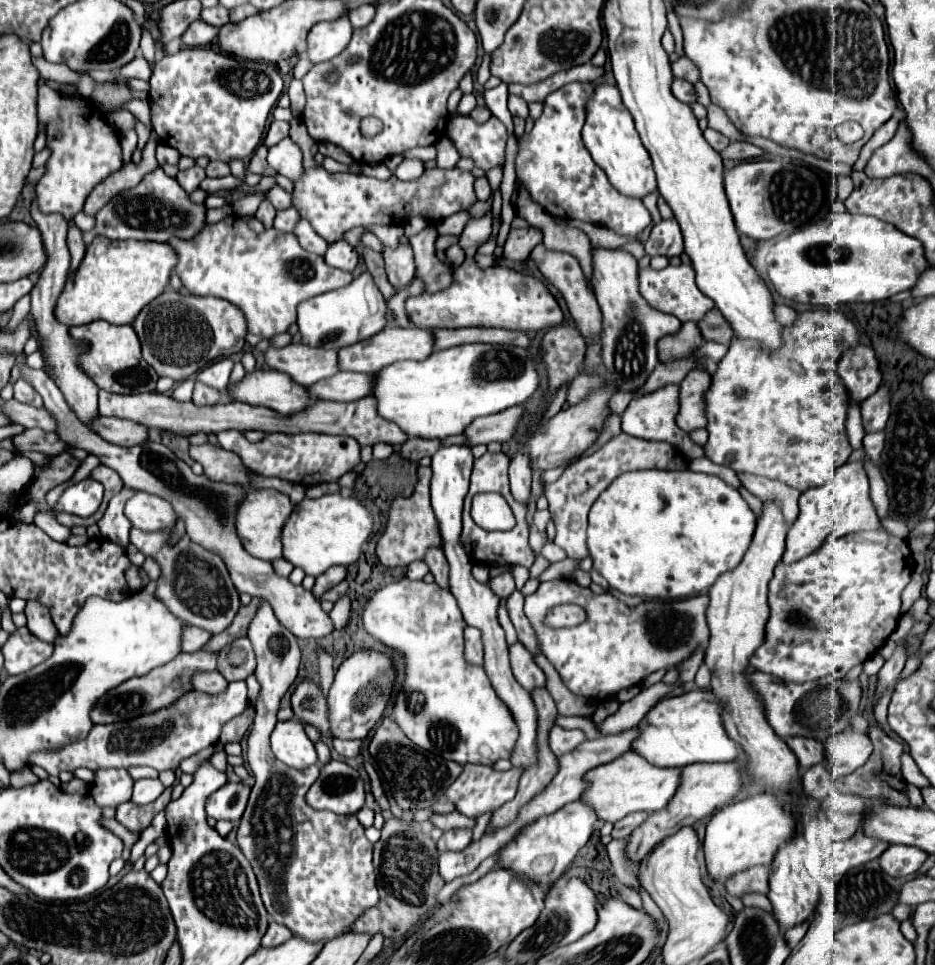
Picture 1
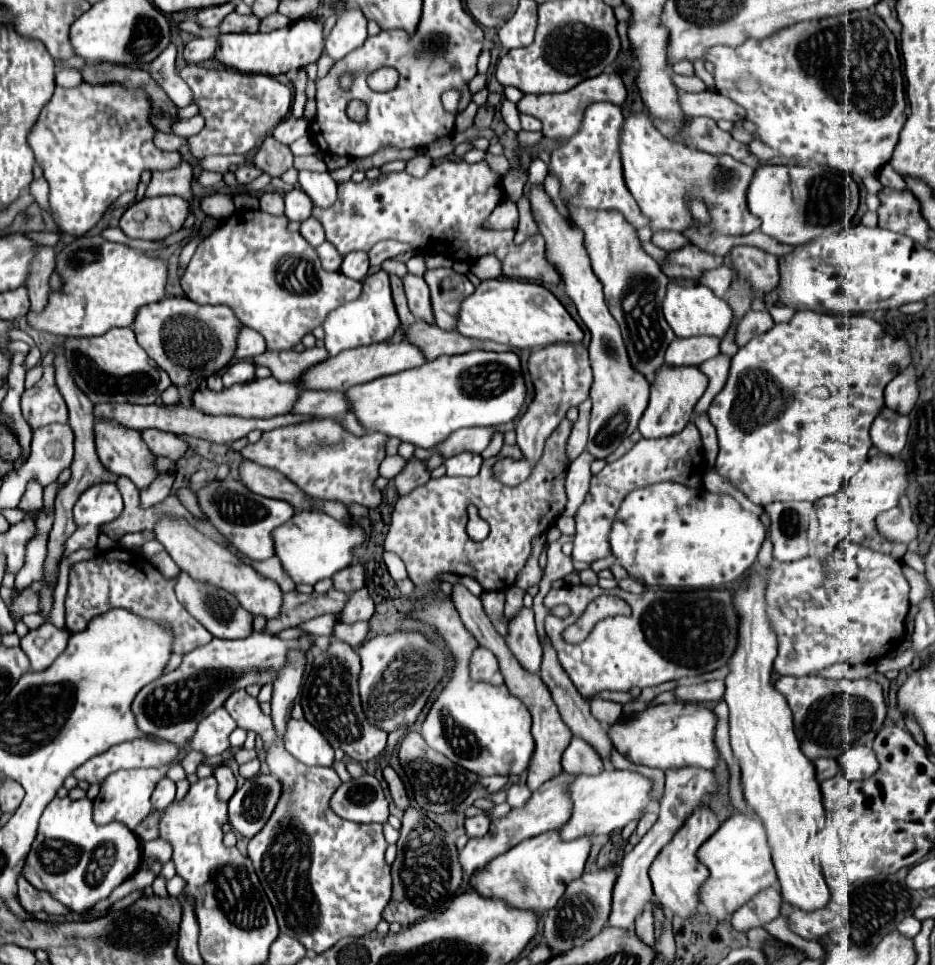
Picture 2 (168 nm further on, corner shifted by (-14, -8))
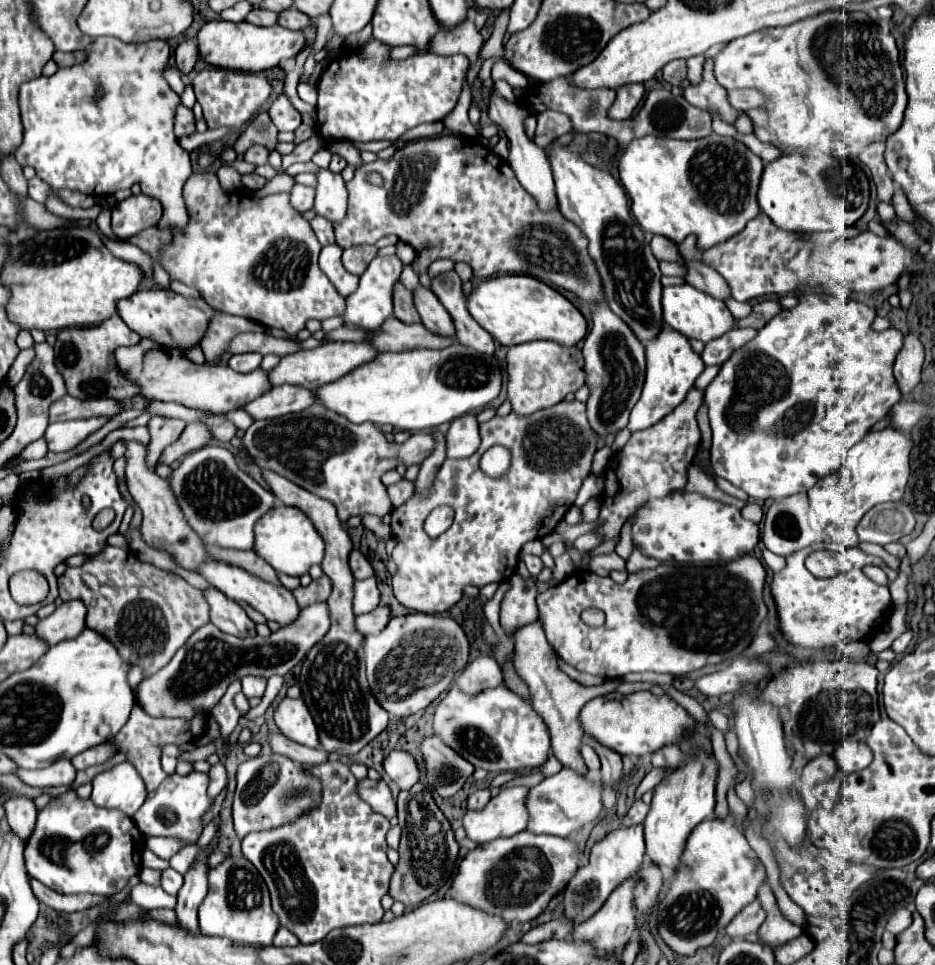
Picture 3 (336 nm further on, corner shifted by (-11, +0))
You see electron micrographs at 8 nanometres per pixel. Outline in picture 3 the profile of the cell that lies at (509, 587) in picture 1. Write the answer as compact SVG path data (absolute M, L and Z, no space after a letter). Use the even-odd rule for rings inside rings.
M524 555L524 557L522 557L522 561L524 561L524 565L526 565L526 569L530 571L530 575L532 575L532 577L538 577L538 573L544 569L542 559L540 559L540 557L536 557L536 555Z

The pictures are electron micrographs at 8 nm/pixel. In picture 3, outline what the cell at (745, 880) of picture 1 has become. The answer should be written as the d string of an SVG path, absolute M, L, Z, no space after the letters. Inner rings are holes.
M752 901L730 921L730 925L726 927L726 935L732 939L738 939L738 937L756 933L764 923L764 919L766 919L766 911L760 907L758 901Z

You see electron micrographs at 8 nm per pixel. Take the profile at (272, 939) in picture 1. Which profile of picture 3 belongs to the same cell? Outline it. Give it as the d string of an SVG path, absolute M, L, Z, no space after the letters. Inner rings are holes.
M280 927L278 933L276 933L276 937L274 937L274 945L276 945L276 947L286 947L286 945L294 947L294 945L298 945L298 943L300 943L298 937L294 937L286 927Z

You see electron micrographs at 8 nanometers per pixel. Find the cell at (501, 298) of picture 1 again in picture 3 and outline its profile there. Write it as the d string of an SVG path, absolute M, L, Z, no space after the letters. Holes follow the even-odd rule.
M502 275L482 281L470 293L466 307L470 309L470 315L500 345L506 347L534 339L548 339L566 347L574 347L584 339L588 331L584 315L562 293L528 275Z

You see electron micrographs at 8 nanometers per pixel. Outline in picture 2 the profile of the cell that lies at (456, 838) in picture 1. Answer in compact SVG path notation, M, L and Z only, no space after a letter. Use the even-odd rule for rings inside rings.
M475 815L471 819L465 819L465 831L467 831L467 837L473 839L473 837L483 837L487 835L489 831L489 821L485 815Z

